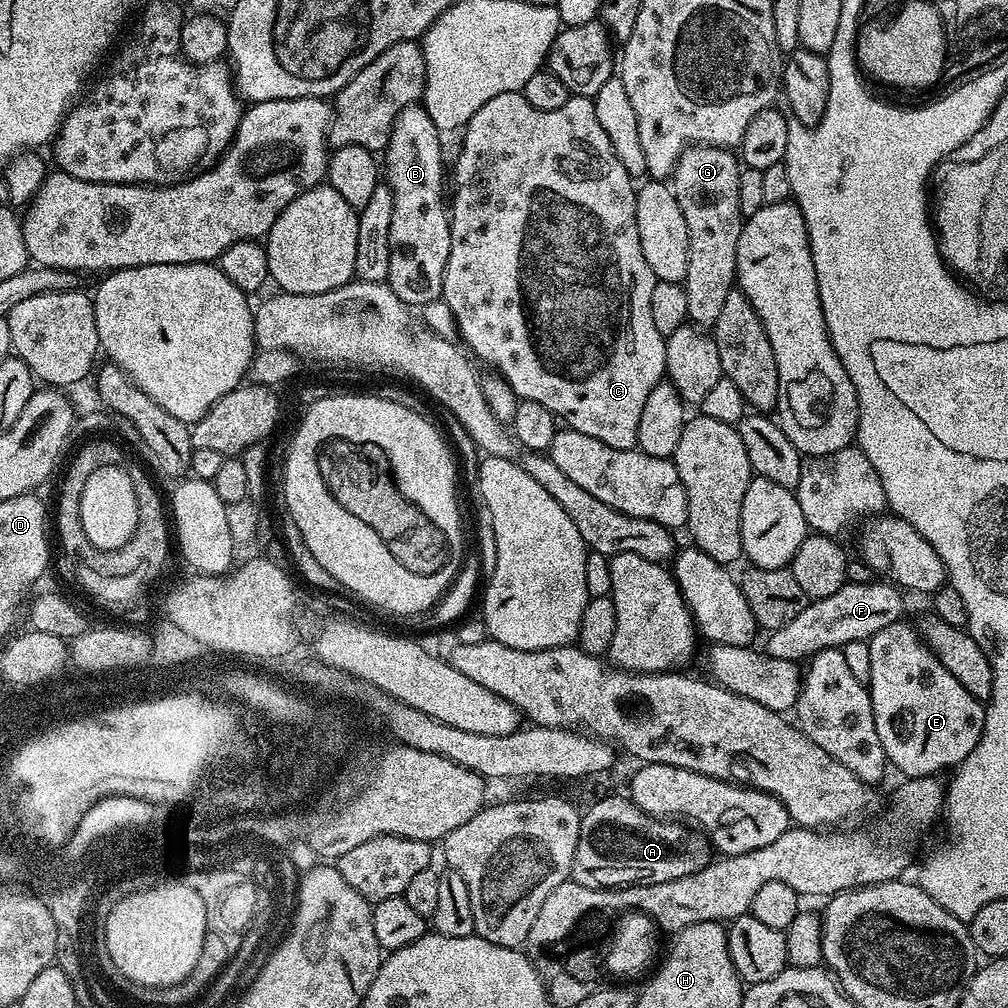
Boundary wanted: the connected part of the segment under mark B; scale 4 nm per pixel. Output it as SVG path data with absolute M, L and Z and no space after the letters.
M423 103L407 104L398 118L394 118L388 147L382 153L386 183L394 198L390 270L386 282L409 306L432 304L441 299L446 258L450 258L450 214L445 203L444 206L441 203L444 192L446 194L446 170L443 170L444 152L440 149L440 140L442 134L434 122L430 122L430 114L426 114Z

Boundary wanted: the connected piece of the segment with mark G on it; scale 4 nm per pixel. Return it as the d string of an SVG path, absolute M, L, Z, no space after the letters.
M690 146L678 158L670 187L688 231L688 265L682 281L688 303L688 320L708 330L718 322L726 296L736 284L738 238L746 217L738 206L738 182L742 171L735 151Z

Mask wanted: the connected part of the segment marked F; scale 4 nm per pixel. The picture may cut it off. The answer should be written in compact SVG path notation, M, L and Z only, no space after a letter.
M880 578L873 579L870 584L846 583L838 594L808 603L802 614L786 622L786 626L771 629L767 633L767 655L774 660L802 662L827 648L843 649L845 644L855 640L869 641L878 630L897 623L903 617L900 616L904 612L903 595L905 593L897 585Z

